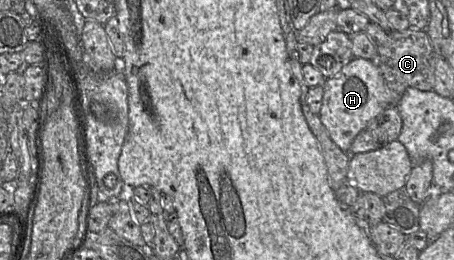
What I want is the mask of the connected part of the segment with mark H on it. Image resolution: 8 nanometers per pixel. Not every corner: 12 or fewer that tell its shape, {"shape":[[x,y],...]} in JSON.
{"shape":[[353,58],[324,80],[319,119],[348,153],[390,106],[371,60]]}

